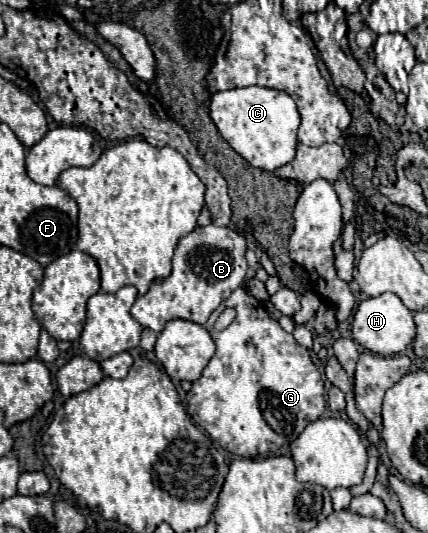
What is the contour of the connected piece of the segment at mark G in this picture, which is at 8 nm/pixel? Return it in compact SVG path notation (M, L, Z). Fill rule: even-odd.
M246 288L234 290L232 296L212 312L204 328L216 342L216 354L192 384L186 402L190 418L224 450L242 458L264 456L296 440L308 422L324 414L324 378L314 366L310 352L300 346L292 334L284 332ZM224 308L234 308L236 318L226 330L216 332L214 318L218 318Z

